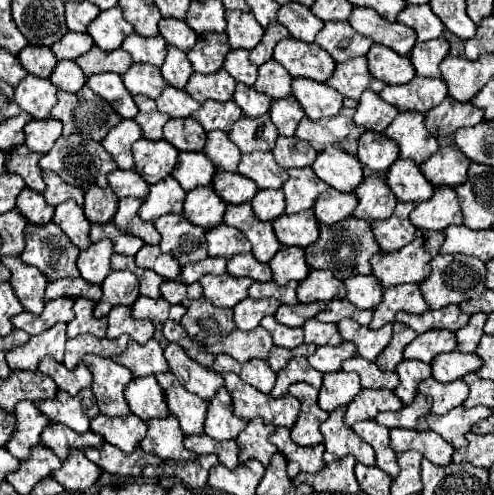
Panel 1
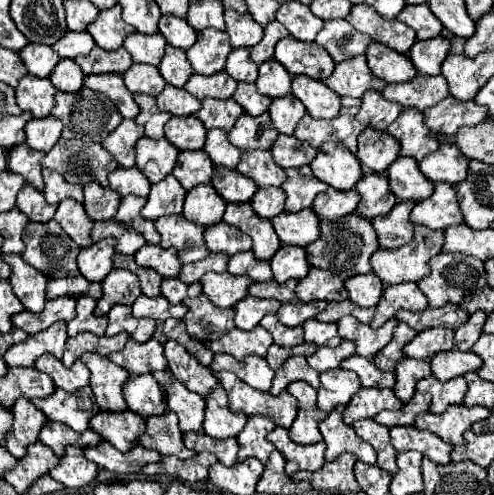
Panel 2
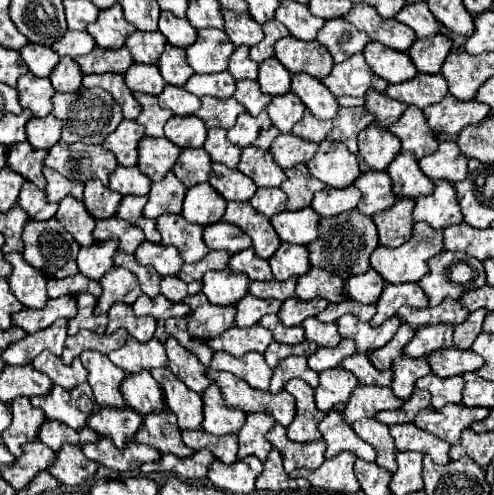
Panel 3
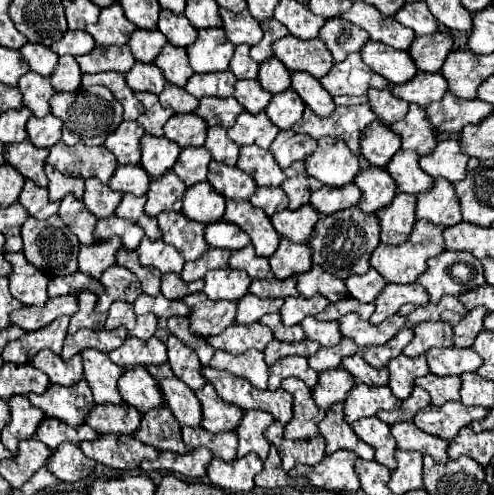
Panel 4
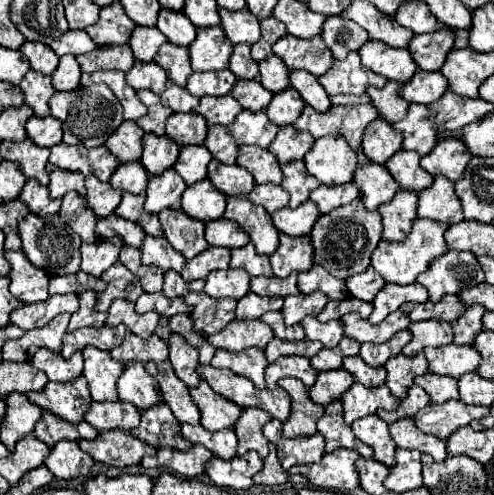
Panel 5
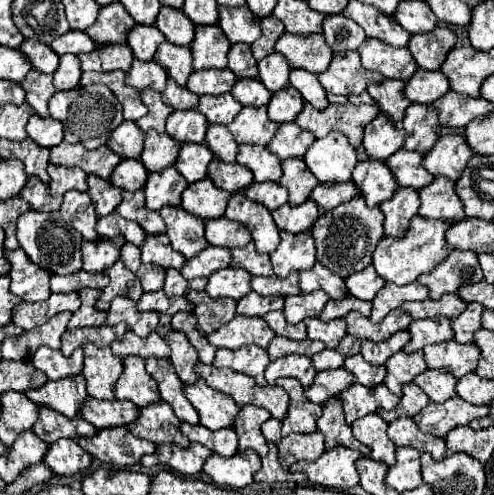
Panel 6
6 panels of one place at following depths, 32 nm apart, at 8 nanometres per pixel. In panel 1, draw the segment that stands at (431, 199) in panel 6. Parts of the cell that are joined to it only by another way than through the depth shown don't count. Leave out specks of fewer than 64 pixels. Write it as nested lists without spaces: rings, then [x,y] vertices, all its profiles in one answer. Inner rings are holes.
[[[436,188],[430,200],[420,202],[412,210],[410,220],[426,230],[446,230],[452,224],[462,224],[462,210],[454,188]]]

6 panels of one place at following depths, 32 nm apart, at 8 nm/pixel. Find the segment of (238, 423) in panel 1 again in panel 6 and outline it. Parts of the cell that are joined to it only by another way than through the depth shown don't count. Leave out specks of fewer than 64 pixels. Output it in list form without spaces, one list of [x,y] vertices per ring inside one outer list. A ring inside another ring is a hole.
[[[198,378],[194,384],[184,384],[182,392],[196,408],[200,424],[210,430],[232,426],[240,410],[240,406],[230,396],[224,396],[222,392],[216,392],[214,388],[204,384],[204,378]]]

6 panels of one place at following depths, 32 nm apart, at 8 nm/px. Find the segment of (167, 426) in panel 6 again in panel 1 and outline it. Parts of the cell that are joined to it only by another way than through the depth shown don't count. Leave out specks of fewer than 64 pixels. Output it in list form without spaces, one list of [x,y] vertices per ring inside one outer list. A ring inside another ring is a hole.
[[[168,416],[162,420],[148,420],[148,432],[140,442],[144,452],[154,452],[162,460],[194,460],[196,454],[184,448],[184,434],[180,432],[180,424],[176,416]]]

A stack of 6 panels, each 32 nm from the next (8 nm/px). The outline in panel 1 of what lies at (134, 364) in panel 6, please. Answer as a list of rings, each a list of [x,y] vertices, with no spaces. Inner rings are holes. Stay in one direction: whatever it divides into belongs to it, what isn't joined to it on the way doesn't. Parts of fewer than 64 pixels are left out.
[[[154,376],[132,378],[132,384],[124,388],[124,394],[130,404],[130,412],[140,416],[144,422],[150,418],[166,418],[168,406],[164,400],[164,390]]]

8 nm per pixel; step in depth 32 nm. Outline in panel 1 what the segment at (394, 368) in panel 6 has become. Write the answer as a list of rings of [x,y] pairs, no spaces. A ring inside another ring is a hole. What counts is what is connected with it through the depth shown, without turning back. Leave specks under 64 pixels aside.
[[[402,360],[396,366],[396,374],[400,384],[396,386],[394,394],[402,400],[402,404],[410,404],[416,396],[418,382],[430,378],[432,370],[430,370],[430,364],[424,364],[420,360]]]

